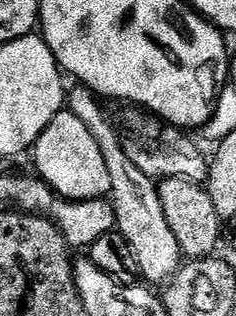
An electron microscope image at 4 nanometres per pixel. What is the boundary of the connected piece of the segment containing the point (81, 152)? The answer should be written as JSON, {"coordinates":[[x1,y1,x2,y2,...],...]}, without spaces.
{"coordinates":[[68,109,59,112,49,122,47,129,43,129,32,148,32,155,37,162,36,174,62,199,103,199,111,190,111,175,107,173,107,161,103,159,95,137,88,131,87,125]]}

